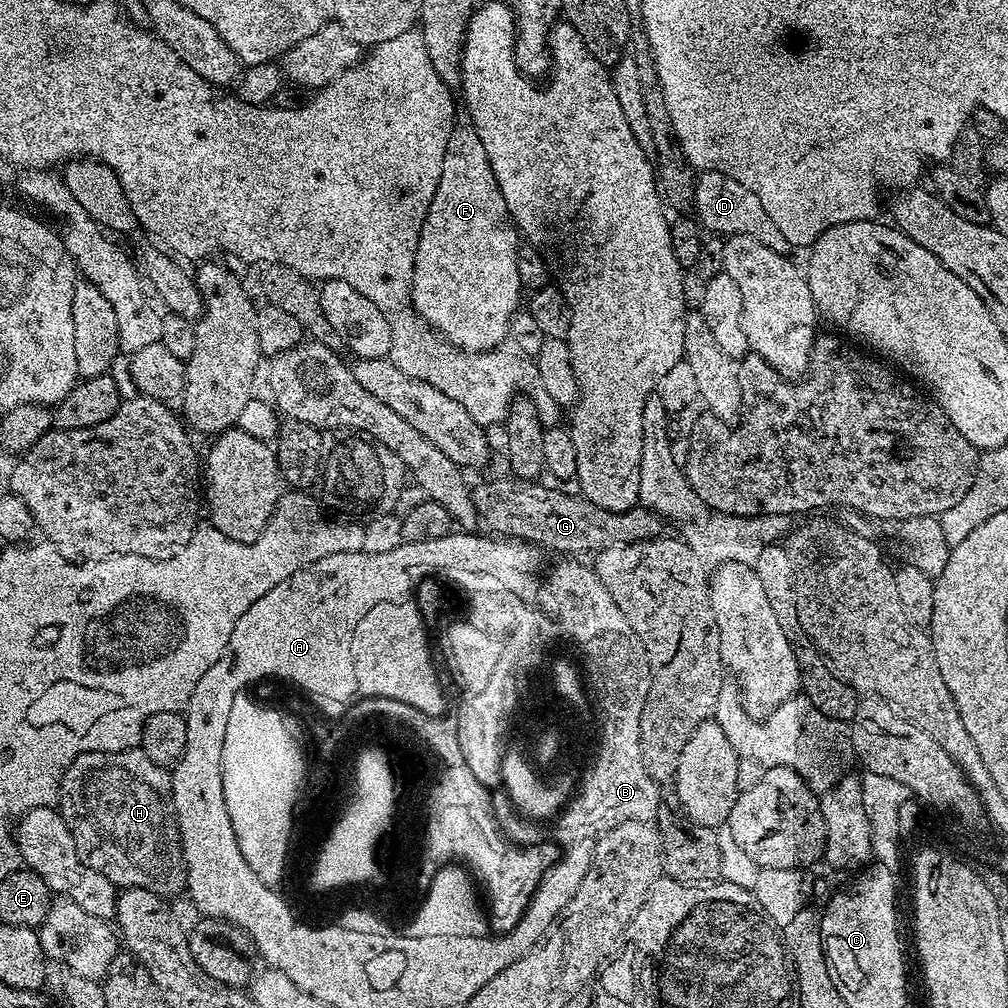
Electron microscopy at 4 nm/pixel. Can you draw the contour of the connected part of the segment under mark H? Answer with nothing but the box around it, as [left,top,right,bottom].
[58,746,186,898]

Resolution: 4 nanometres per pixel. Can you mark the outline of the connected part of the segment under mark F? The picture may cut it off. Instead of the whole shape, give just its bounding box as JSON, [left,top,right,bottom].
[412,126,522,352]

